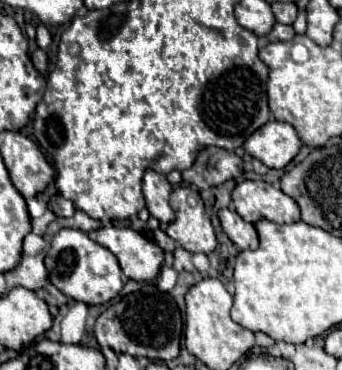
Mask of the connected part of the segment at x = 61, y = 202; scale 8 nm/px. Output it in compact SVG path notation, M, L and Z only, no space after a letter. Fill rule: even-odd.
M55 195L51 201L49 201L49 209L57 215L57 217L71 217L75 213L75 207L71 201L63 199L61 195Z

